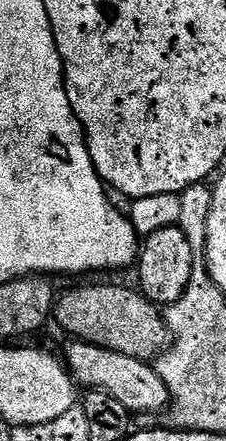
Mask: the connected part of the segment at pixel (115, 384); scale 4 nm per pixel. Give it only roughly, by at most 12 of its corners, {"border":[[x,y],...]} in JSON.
{"border":[[76,340],[63,361],[78,387],[134,415],[164,411],[167,384],[138,358]]}

